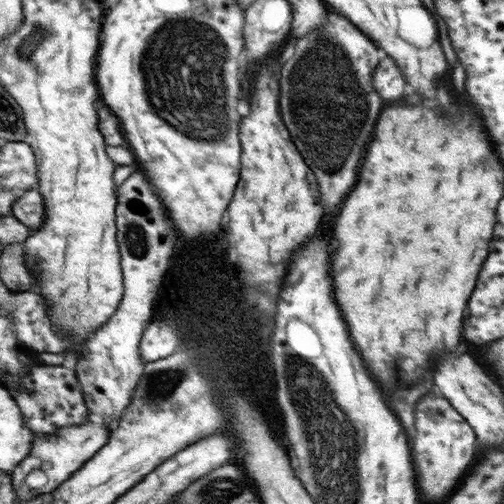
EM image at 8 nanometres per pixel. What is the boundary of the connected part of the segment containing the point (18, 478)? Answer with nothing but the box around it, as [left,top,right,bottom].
[12,416,111,501]

